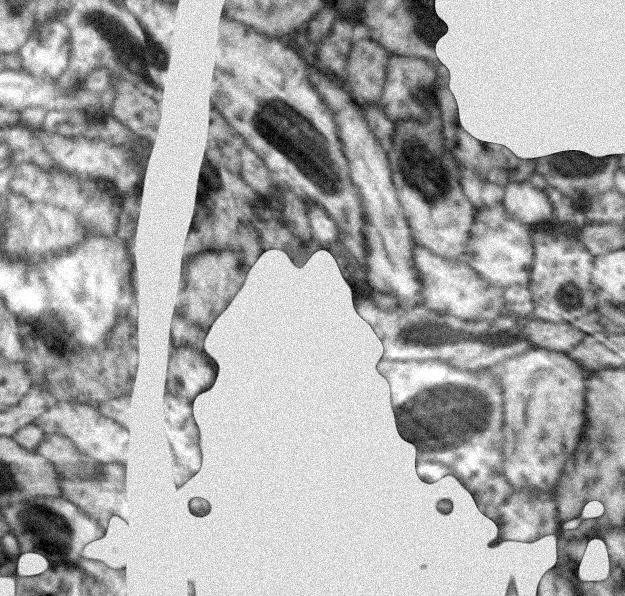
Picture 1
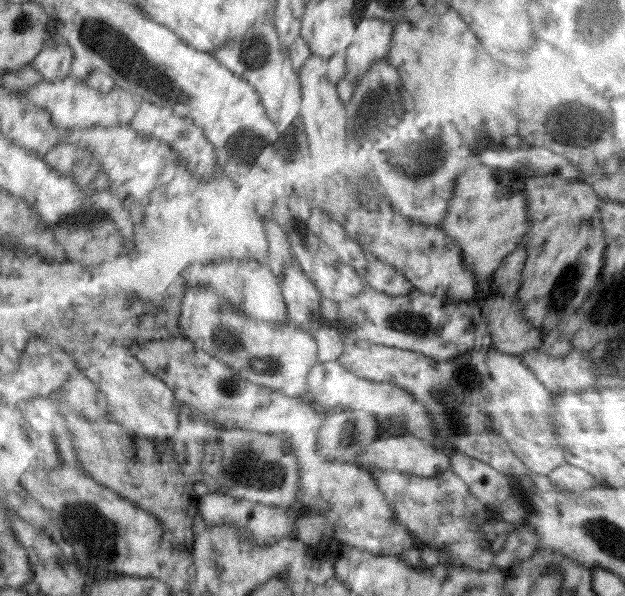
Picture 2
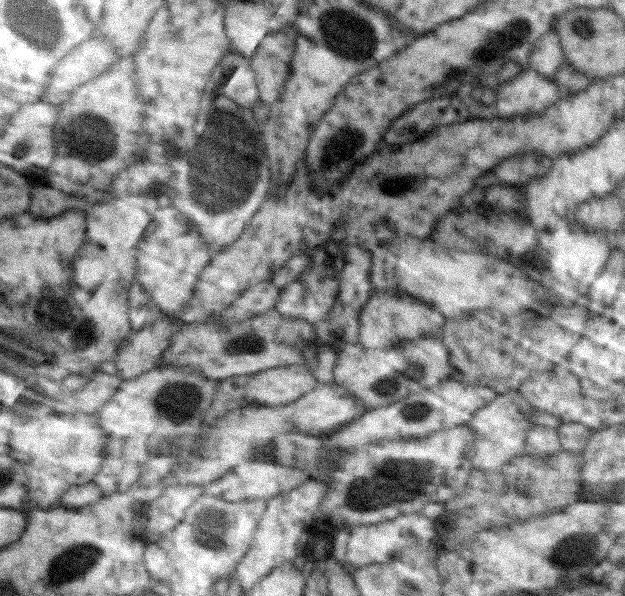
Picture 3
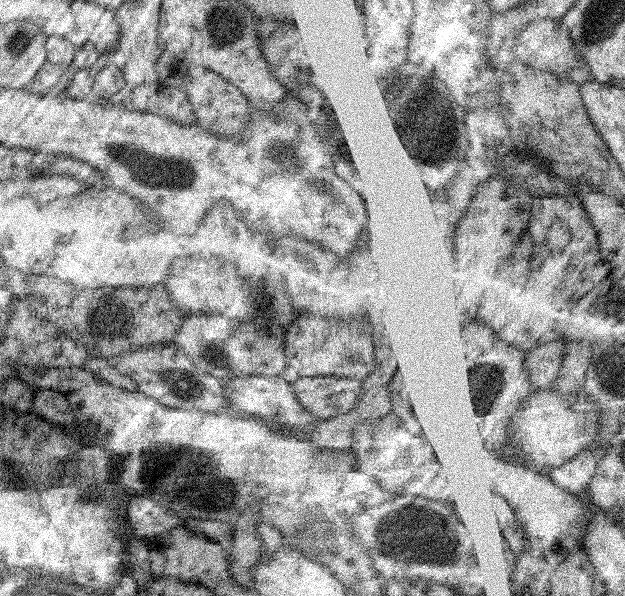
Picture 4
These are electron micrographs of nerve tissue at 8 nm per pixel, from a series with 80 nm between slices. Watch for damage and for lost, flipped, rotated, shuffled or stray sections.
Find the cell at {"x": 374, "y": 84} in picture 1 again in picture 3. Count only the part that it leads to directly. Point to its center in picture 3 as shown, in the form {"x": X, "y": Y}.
{"x": 272, "y": 55}

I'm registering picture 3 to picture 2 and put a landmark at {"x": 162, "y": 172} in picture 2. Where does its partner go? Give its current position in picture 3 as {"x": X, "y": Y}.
{"x": 428, "y": 169}

